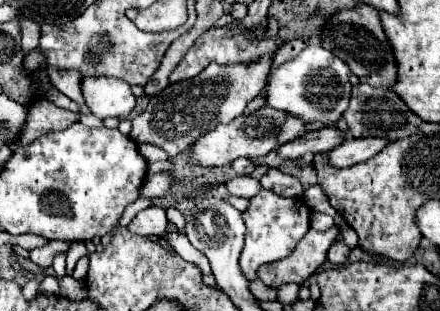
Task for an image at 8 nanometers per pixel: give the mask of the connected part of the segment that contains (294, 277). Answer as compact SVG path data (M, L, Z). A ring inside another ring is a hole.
M331 228L327 232L309 230L287 258L259 266L257 268L259 280L273 288L285 282L303 284L325 262L327 250L335 242L337 234L339 228Z

